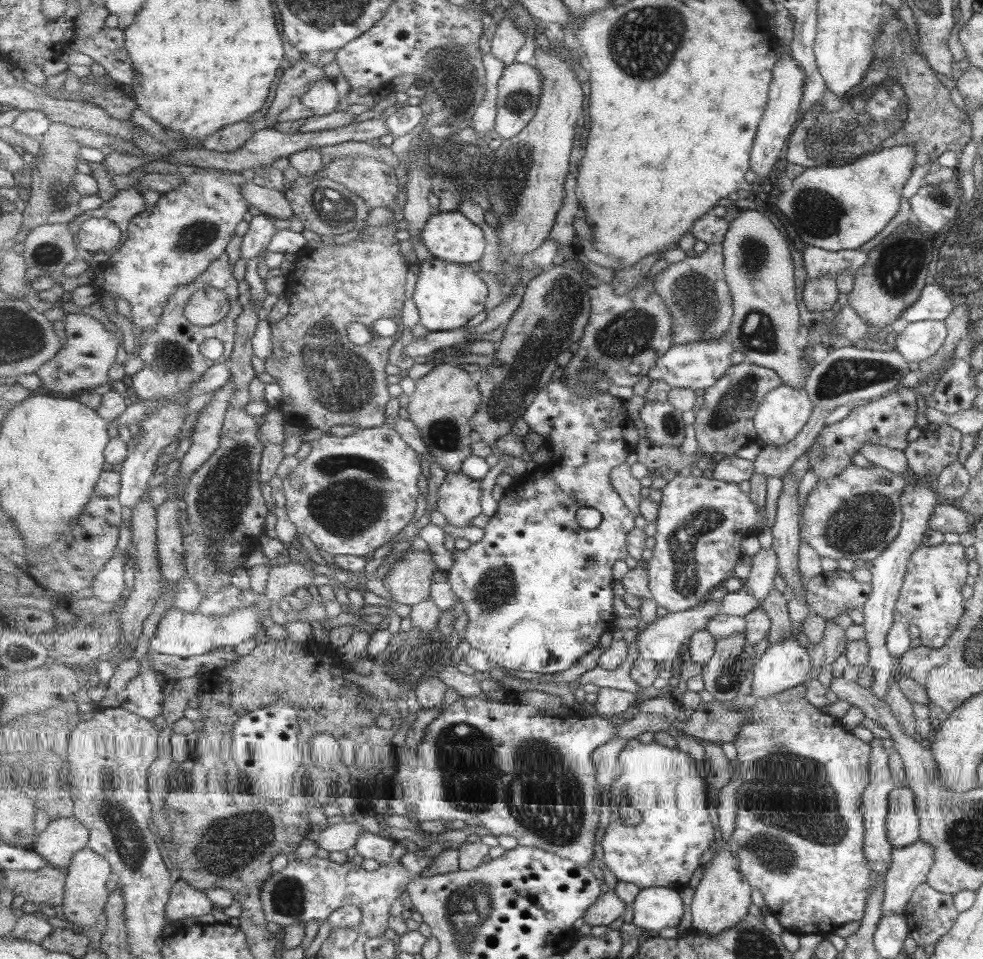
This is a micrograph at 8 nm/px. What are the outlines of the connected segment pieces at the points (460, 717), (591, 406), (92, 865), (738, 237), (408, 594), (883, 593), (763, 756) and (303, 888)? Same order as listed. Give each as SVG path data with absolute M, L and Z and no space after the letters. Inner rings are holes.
M481 693L477 696L461 697L455 704L443 708L443 711L435 717L426 727L423 740L417 748L408 748L408 751L399 751L399 770L396 776L402 785L402 800L409 809L409 819L412 822L425 823L435 820L443 820L447 823L454 820L463 821L469 826L481 826L489 830L490 834L497 836L513 836L521 846L543 848L547 852L557 853L559 856L571 859L586 866L587 862L595 856L595 840L599 830L599 808L601 808L601 785L597 782L598 769L593 761L593 754L597 748L608 744L611 739L617 737L620 724L612 723L604 716L591 717L566 717L561 718L553 714L553 709L532 707L521 701L519 693L506 693L502 701L495 701L489 695Z
M555 376L555 378L547 384L547 387L536 397L535 402L529 406L524 419L530 428L541 434L547 439L548 446L553 454L553 460L546 463L547 476L531 477L526 474L524 477L514 479L512 484L505 491L505 496L498 502L496 512L488 521L484 528L484 537L480 542L472 544L466 551L457 551L454 549L453 556L455 561L451 568L447 570L449 580L451 581L456 598L459 598L465 606L465 612L469 615L470 623L465 630L463 636L471 644L472 648L483 650L489 655L490 661L511 670L521 670L525 672L539 672L555 674L563 672L571 666L575 666L585 654L589 654L601 640L603 632L607 633L614 628L614 623L618 619L613 610L613 600L615 600L615 592L613 592L613 566L617 560L625 560L630 556L628 551L628 537L630 532L635 530L635 514L629 510L626 502L621 495L615 490L611 484L611 474L614 468L625 463L629 458L629 452L633 449L623 438L623 430L627 428L629 419L629 410L627 410L627 402L621 398L615 398L611 394L595 392L587 395L587 397L579 397L577 393L573 393L569 389L569 384L564 380ZM580 508L596 508L602 512L603 520L601 524L593 530L583 528L577 520L577 513Z
M90 847L78 852L67 868L66 892L64 895L64 918L80 926L98 927L100 921L104 921L106 907L110 897L107 890L109 876L113 872L112 865L106 858L97 854Z
M742 210L740 215L730 222L725 240L724 249L726 279L733 294L734 318L732 320L728 338L736 350L741 350L750 362L772 368L785 384L791 389L803 388L807 371L800 357L801 340L797 329L798 309L795 298L795 280L793 280L793 264L789 248L781 230L769 220L767 216L757 210Z
M429 550L413 552L392 564L382 581L392 600L412 607L432 596L436 568Z
M919 480L911 486L911 490L901 496L901 528L897 531L896 539L881 551L875 559L866 561L863 565L871 573L870 585L872 589L868 594L867 600L862 604L860 610L864 621L864 641L868 646L866 665L870 668L872 683L868 686L872 695L883 698L888 691L888 682L892 677L892 671L896 670L896 658L892 657L886 649L886 634L889 632L892 623L895 621L894 604L898 599L898 590L905 581L906 566L909 557L917 547L921 545L923 532L928 530L928 520L931 516L933 507L936 505L936 492L934 491L933 480Z
M803 685L786 688L779 694L768 697L757 697L748 702L752 707L752 715L744 722L739 740L733 743L741 763L743 784L737 788L737 822L731 840L731 850L740 858L741 874L749 880L752 888L762 890L767 904L766 912L779 920L787 932L801 936L803 934L819 934L826 936L847 922L855 922L864 916L864 903L867 902L869 880L868 860L864 855L864 823L861 809L861 796L869 784L869 756L872 746L853 736L842 727L837 718L820 713L819 708L813 707L804 697Z
M317 855L308 859L298 857L281 871L272 874L264 884L260 897L267 920L279 925L281 933L293 924L306 925L309 920L321 922L336 910L353 905L363 911L361 928L365 928L365 934L375 938L387 932L391 906L403 892L407 892L407 885L413 876L407 869L398 861L367 872L352 860L337 864Z

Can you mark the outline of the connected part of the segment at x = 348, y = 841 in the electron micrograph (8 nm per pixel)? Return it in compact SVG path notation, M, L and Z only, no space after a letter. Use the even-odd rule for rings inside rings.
M346 819L321 831L317 843L320 848L329 852L345 852L355 847L359 835L365 831L352 819Z

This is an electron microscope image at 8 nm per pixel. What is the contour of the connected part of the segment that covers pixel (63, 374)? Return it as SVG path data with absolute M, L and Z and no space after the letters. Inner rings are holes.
M66 314L66 340L64 347L46 362L36 373L41 377L43 387L55 394L71 394L85 388L110 386L109 370L122 356L123 337L107 330L99 320L87 314Z

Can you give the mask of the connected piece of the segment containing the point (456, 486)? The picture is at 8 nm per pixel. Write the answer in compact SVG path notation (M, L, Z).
M462 471L446 474L438 490L438 509L456 527L469 526L469 522L481 514L483 484Z

